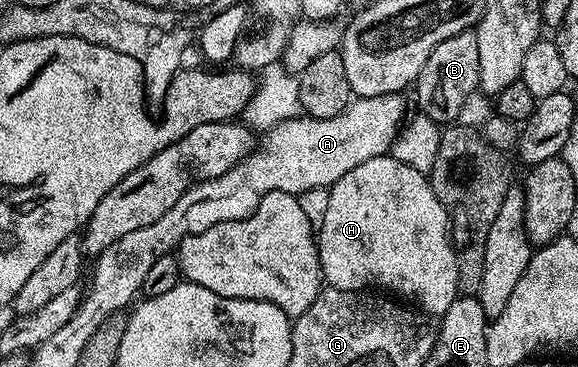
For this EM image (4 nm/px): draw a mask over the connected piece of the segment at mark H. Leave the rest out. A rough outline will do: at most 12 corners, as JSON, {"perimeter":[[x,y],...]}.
{"perimeter":[[384,156],[345,172],[317,226],[328,287],[460,297],[447,209]]}

